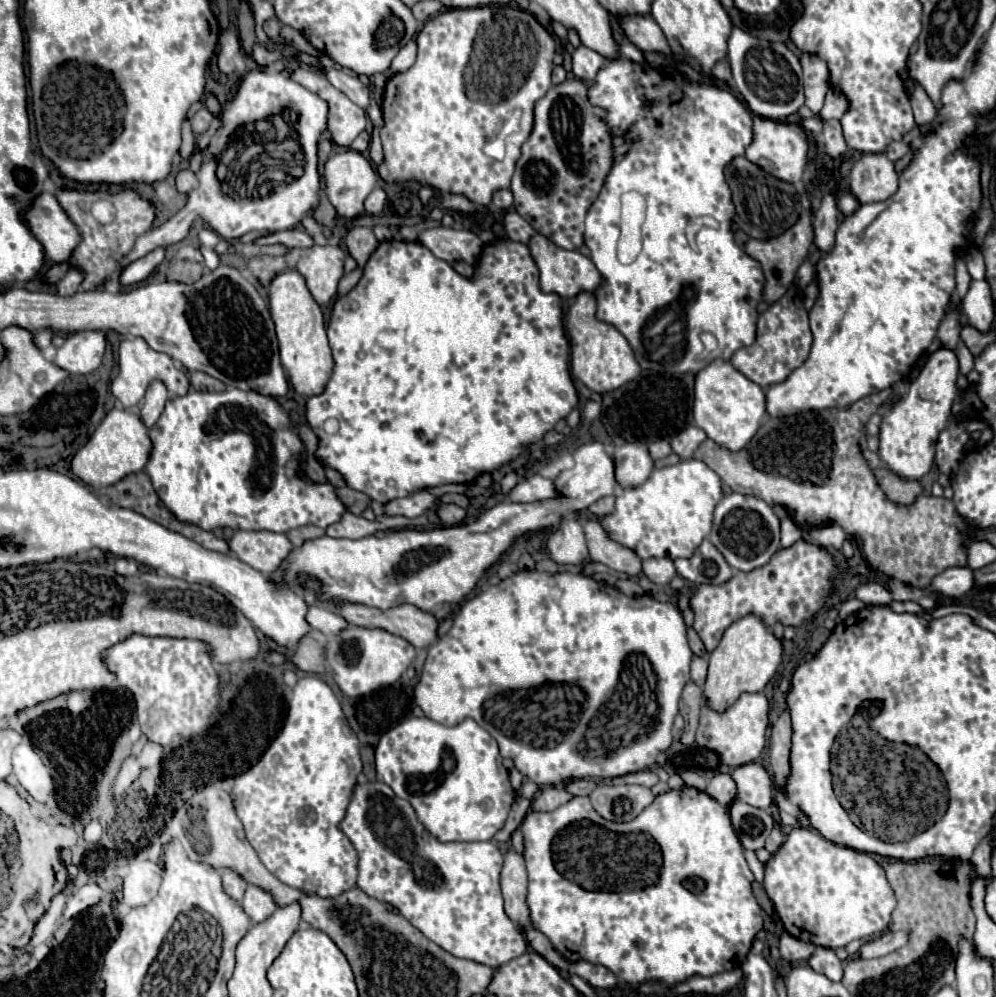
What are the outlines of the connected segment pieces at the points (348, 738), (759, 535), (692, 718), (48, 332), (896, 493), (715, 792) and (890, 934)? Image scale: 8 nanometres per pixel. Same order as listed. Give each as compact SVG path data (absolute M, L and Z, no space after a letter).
M307 675L295 683L287 721L279 737L265 751L265 757L269 759L259 759L257 765L235 777L231 791L237 817L259 859L281 883L307 895L337 897L349 891L357 881L357 851L337 825L345 817L353 785L357 783L363 765L359 757L359 739L351 731L335 693L325 681Z
M741 493L725 495L715 507L715 521L709 533L709 541L721 551L725 561L735 571L753 571L765 567L773 553L779 551L781 523L775 511L759 497L747 497Z
M687 683L679 701L679 713L685 719L685 729L683 729L685 745L691 745L691 741L695 739L701 703L703 703L703 691L695 683Z
M41 329L41 331L35 331L35 333L33 333L33 343L37 345L37 349L45 349L45 347L51 345L55 333L57 333L55 329Z
M879 465L877 469L873 469L873 473L885 497L897 505L911 505L921 493L919 481L903 481L897 475L893 475L885 465Z
M717 773L707 789L705 789L717 803L721 803L723 807L729 807L735 799L735 781L731 779L731 775L725 775L725 773Z
M885 931L881 937L867 941L861 947L861 957L865 959L873 959L873 957L883 957L891 951L897 951L899 947L903 947L909 939L907 931Z

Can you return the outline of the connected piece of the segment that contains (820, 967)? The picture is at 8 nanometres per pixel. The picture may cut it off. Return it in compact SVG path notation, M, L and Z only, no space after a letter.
M817 947L815 953L809 959L809 965L817 971L827 975L831 981L841 981L843 979L843 963L837 959L833 949Z

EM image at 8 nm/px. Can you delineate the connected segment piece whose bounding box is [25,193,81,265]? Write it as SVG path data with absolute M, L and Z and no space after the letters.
M43 193L37 203L25 213L31 233L41 241L53 265L67 263L75 247L81 243L81 233L71 217L63 211L55 195Z

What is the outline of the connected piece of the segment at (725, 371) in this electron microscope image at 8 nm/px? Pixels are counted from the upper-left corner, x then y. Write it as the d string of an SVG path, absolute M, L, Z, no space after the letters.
M715 359L695 377L695 425L707 433L717 445L729 451L741 451L757 433L765 409L765 391L741 375L729 361Z

